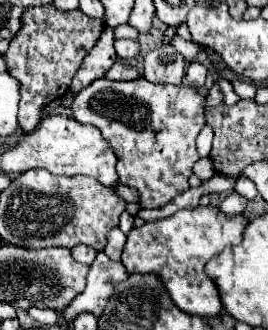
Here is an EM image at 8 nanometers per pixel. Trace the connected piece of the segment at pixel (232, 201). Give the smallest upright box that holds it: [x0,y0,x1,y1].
[220,192,248,216]

